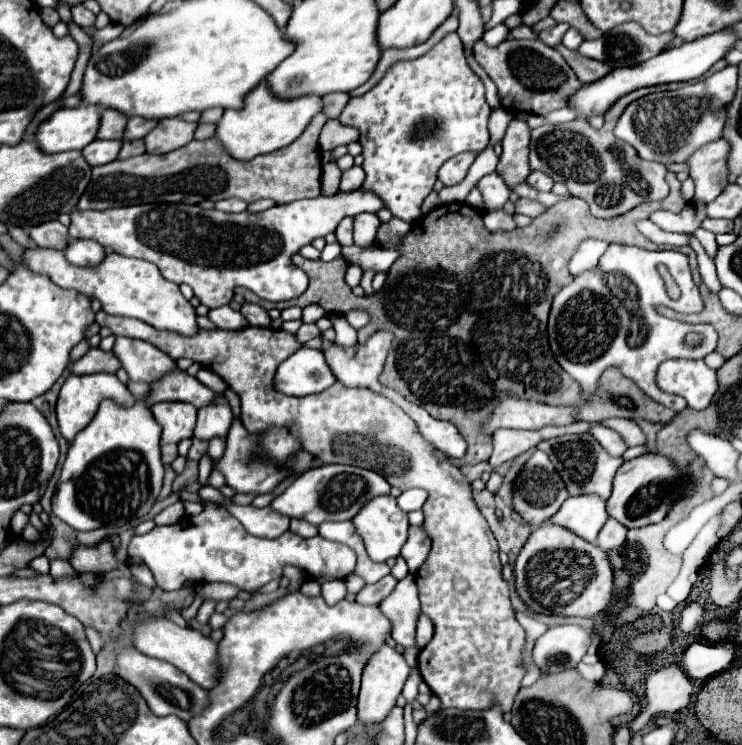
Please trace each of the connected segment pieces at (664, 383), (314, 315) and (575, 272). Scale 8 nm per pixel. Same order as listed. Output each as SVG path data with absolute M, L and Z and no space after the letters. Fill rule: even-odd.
M668 359L658 367L656 385L666 391L684 397L688 407L700 411L706 409L718 389L716 371L700 361Z
M308 305L302 315L302 323L316 323L324 315L324 309L320 305Z
M598 239L582 241L578 251L574 253L574 257L570 259L570 273L572 273L572 277L578 277L584 271L594 269L600 263L602 253L606 249L608 249L608 243L604 243L604 241L598 241Z

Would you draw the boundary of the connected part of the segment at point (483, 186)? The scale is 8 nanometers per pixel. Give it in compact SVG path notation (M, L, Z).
M496 172L484 175L476 183L476 187L480 189L482 199L484 199L484 211L502 209L504 203L508 201L508 197L510 197L510 189L502 183L502 177Z

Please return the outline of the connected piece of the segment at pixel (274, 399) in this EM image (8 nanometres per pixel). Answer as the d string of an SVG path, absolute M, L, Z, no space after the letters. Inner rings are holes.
M102 309L96 313L96 323L100 327L104 325L110 327L114 335L148 341L156 345L158 349L162 349L174 361L180 357L190 357L192 361L198 361L204 367L212 369L216 375L220 375L228 383L230 389L238 393L242 401L240 419L250 433L262 431L268 425L288 425L288 429L292 429L292 433L296 433L304 441L306 451L310 451L314 457L322 459L324 463L346 463L346 465L372 469L384 475L384 479L388 481L402 481L402 487L426 489L428 501L424 503L422 529L428 533L432 541L432 549L414 577L416 577L416 585L420 593L422 613L430 617L434 623L434 637L430 645L426 645L420 651L418 669L424 677L424 683L440 699L443 709L482 711L494 705L500 705L504 713L512 709L514 697L520 691L520 683L524 677L522 647L524 647L526 633L516 621L514 611L510 607L508 583L502 579L502 563L498 561L498 543L492 531L488 529L488 523L484 521L482 513L478 511L472 499L470 483L464 479L460 469L446 463L448 457L444 453L434 451L432 445L420 439L420 435L416 433L416 425L412 423L412 419L408 419L408 415L400 407L396 407L386 397L372 393L370 389L348 389L340 383L334 383L322 393L306 395L306 397L288 397L288 395L274 391L276 367L300 349L300 343L294 339L294 335L282 329L272 329L272 327L268 329L266 327L244 327L238 331L200 329L196 337L180 337L176 333L164 333L164 331L152 329L152 325L140 319L108 315Z

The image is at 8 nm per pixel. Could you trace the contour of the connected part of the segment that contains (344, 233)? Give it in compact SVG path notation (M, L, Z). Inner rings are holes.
M346 217L340 221L340 225L336 227L334 235L336 235L336 241L340 245L352 245L352 217Z

